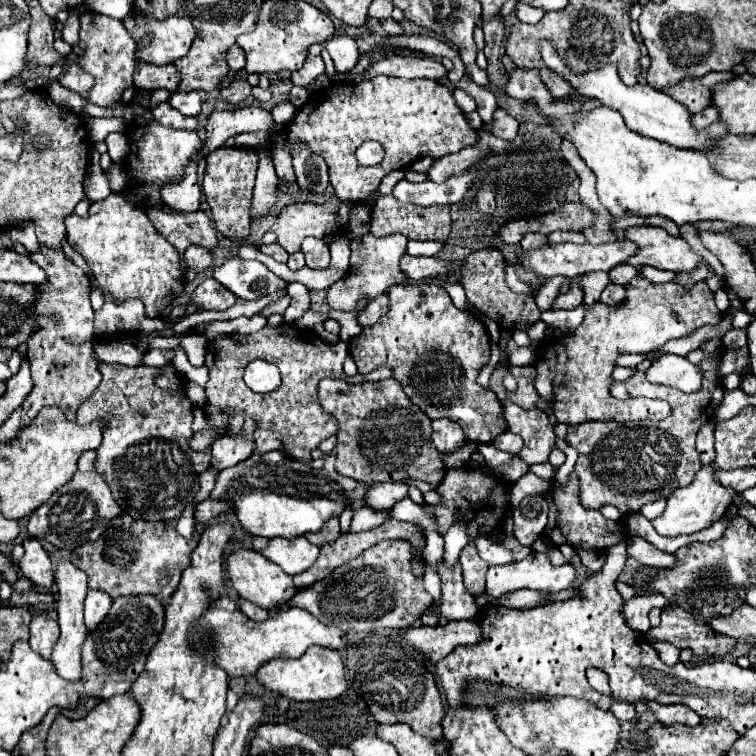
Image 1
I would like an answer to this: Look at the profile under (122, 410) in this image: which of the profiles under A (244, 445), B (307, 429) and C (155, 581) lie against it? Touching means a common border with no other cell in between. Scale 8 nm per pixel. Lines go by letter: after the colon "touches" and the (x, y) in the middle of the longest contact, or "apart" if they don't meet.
A: touches (211, 456)
B: touches (196, 448)
C: touches (146, 519)

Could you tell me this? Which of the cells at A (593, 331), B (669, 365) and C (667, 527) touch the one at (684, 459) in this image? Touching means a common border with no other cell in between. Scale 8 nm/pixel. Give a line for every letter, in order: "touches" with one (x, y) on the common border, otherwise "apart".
A: touches (630, 421)
B: touches (677, 388)
C: touches (687, 484)

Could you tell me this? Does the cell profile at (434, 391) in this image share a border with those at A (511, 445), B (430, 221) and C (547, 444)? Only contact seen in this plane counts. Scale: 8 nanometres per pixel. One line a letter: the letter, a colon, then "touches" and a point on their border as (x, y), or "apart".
A: touches (498, 435)
B: apart
C: touches (504, 417)

